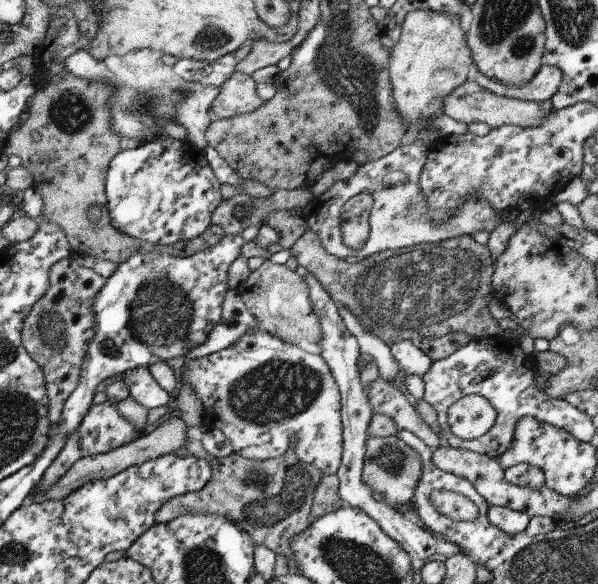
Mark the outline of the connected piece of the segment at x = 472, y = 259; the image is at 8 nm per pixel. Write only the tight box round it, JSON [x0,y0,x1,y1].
[289,232,503,345]

